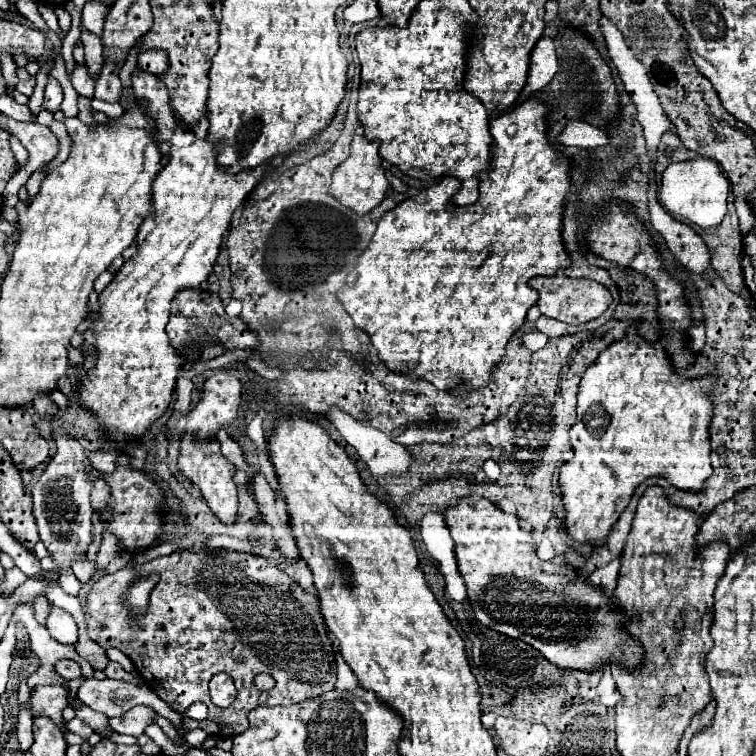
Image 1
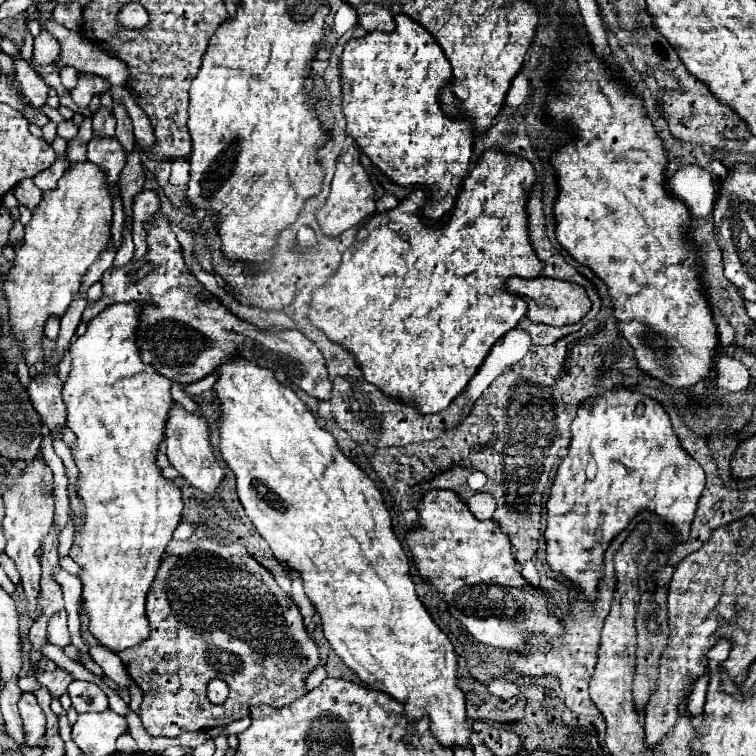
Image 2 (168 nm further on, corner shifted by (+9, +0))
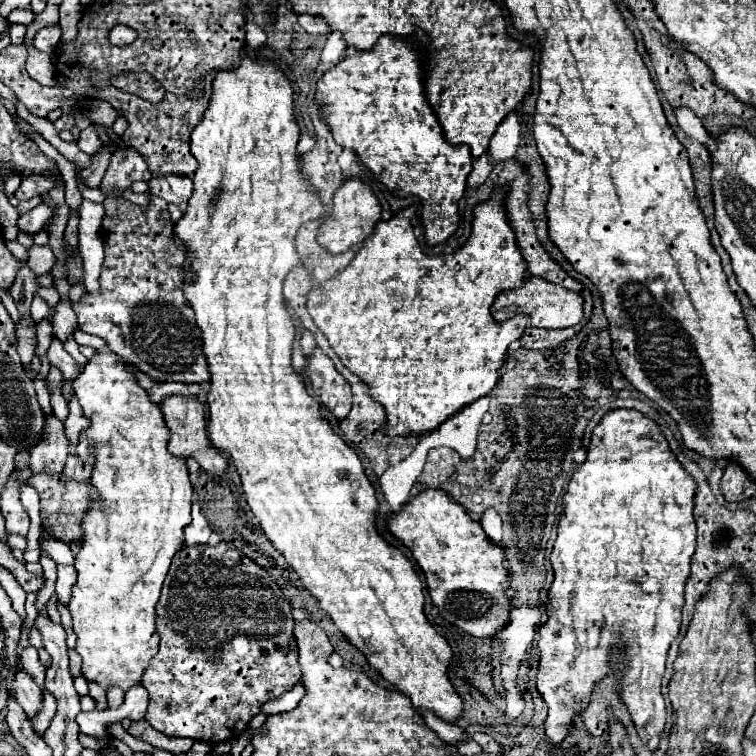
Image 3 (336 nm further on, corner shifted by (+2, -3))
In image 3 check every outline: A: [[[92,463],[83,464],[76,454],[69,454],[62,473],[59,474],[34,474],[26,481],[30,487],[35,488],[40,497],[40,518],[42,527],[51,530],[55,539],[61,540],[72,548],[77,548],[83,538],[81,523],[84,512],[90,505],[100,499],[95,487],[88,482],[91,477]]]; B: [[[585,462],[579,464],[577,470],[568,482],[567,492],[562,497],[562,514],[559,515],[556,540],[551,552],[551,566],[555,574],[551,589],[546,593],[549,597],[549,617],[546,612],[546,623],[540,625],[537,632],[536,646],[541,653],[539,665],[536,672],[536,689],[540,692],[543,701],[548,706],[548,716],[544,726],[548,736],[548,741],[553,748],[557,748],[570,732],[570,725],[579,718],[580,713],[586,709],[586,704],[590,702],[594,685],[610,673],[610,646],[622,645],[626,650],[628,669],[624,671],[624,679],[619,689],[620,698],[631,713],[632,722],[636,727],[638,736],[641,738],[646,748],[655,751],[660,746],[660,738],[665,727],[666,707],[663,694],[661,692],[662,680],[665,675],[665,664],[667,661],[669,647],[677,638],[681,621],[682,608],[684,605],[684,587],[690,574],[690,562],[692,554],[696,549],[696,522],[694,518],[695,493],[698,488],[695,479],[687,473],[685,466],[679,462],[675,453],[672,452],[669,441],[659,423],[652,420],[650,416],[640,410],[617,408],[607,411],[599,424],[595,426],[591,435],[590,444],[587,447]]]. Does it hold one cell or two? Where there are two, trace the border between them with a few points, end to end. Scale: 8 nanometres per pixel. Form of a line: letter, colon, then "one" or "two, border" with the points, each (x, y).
A: two, border (62, 472), (69, 479), (87, 481)
B: one

